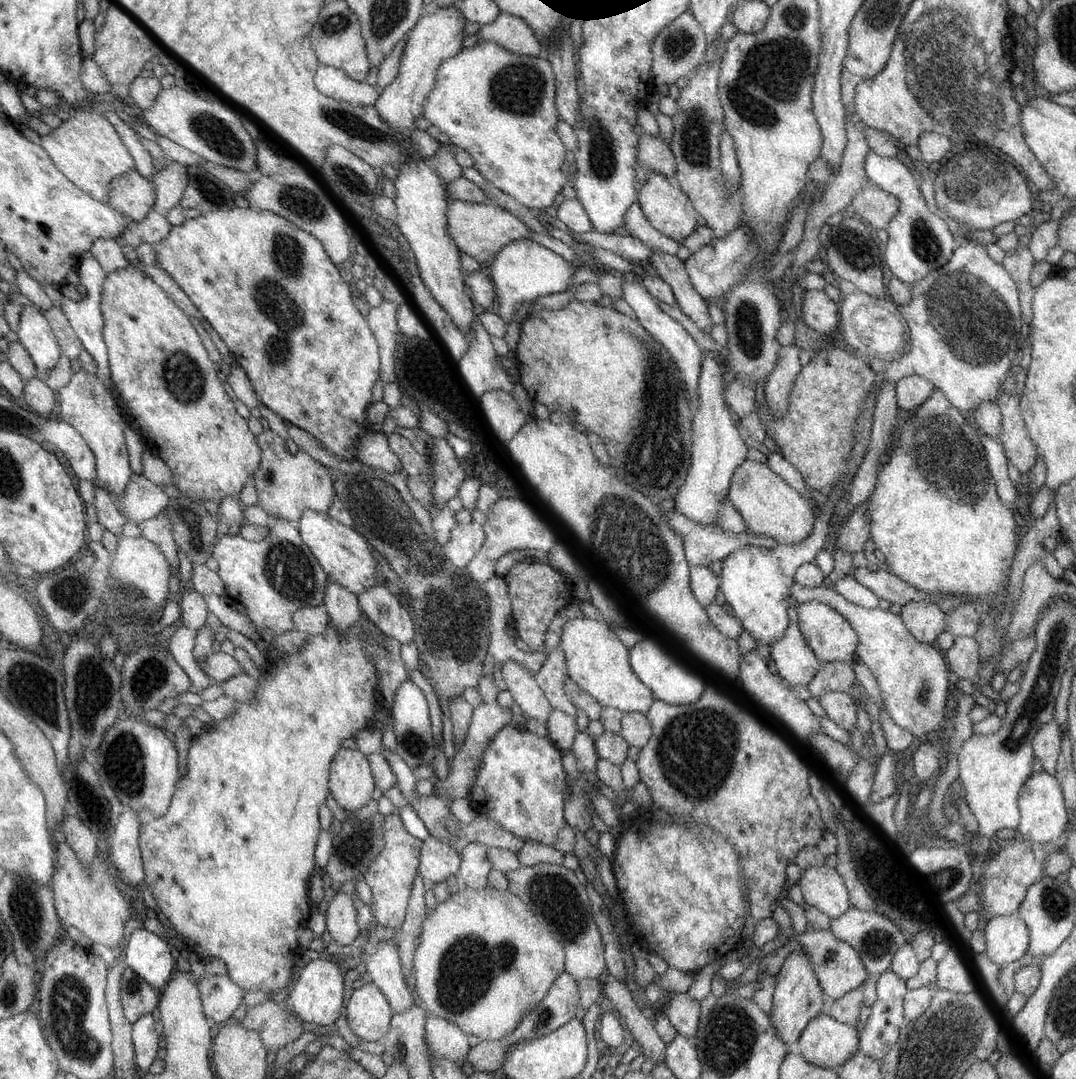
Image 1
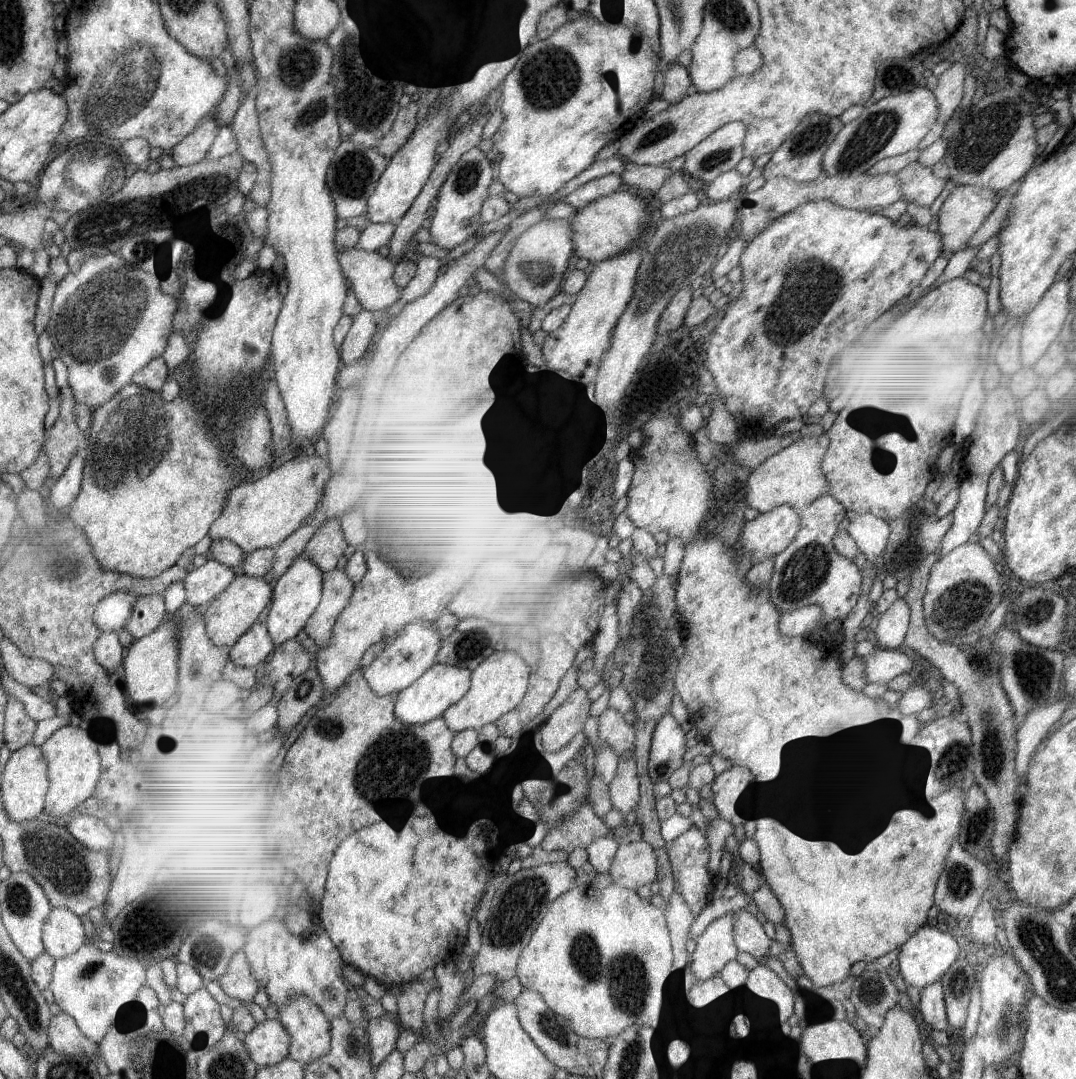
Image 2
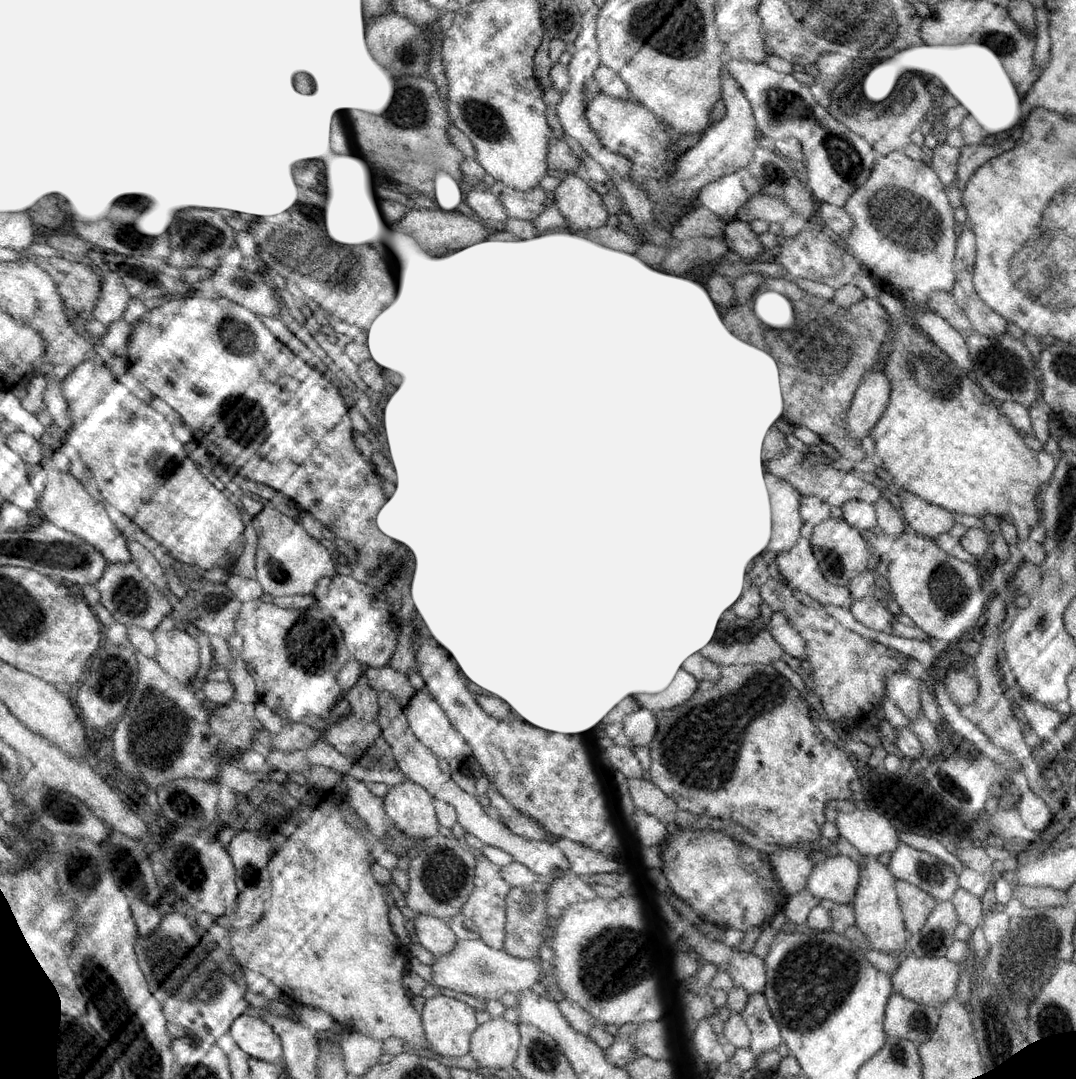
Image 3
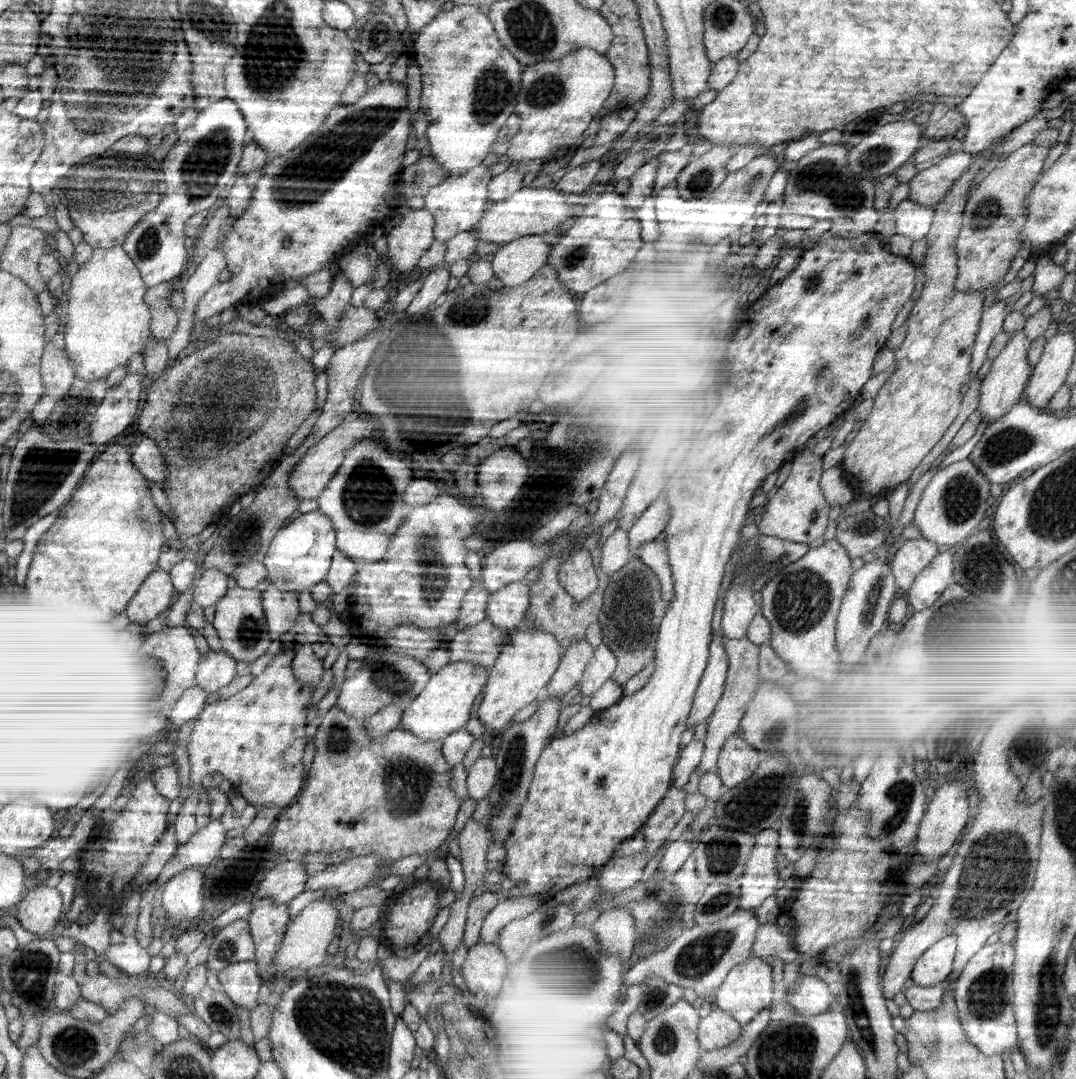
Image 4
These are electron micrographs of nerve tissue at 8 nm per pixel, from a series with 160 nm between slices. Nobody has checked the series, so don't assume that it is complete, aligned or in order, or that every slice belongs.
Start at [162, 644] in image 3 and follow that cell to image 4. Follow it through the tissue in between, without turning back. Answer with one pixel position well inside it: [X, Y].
[912, 556]

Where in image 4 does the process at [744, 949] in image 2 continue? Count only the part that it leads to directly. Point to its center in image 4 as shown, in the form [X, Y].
[759, 879]

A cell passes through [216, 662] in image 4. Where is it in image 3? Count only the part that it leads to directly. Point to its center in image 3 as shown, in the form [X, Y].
[870, 614]

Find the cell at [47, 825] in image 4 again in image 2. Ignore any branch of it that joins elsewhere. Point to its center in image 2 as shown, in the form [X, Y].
[25, 781]

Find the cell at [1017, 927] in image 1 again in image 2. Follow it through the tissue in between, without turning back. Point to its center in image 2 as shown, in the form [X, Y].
[63, 934]

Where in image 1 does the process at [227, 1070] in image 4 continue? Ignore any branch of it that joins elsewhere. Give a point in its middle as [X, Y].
[829, 1044]

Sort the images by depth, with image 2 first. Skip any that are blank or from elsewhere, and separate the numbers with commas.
2, 1, 3, 4

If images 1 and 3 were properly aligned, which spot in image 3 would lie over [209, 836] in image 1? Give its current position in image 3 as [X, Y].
[288, 907]

